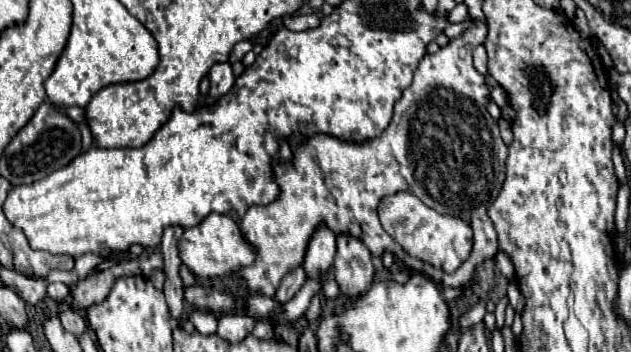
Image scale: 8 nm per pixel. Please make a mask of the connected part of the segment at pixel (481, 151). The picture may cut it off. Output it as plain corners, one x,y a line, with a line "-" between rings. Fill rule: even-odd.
471,19
467,31
449,39
449,43
437,53
425,55
415,69
413,83
395,103
391,125
379,137
351,143
317,133
293,151
289,163
273,161
273,177
279,185
279,197
269,205
249,207
239,221
245,241
255,249
253,265
243,267
237,273
241,289
273,297
283,275
303,263
309,237
321,223
329,225
335,235
349,233
363,239
373,255
383,255
383,251
395,253
407,267
429,275
445,287
463,287
469,283
479,263
495,257
497,233
485,211
501,191
507,145
499,135
497,121
491,121
491,115
485,111
489,89
471,61
471,51
485,41
485,35
487,25
479,19
-
397,191
411,191
429,207
447,215
471,213
467,203
475,203
475,249
453,275
437,271
425,261
413,259
401,249
401,245
393,243
393,237
389,237
379,225
379,201

